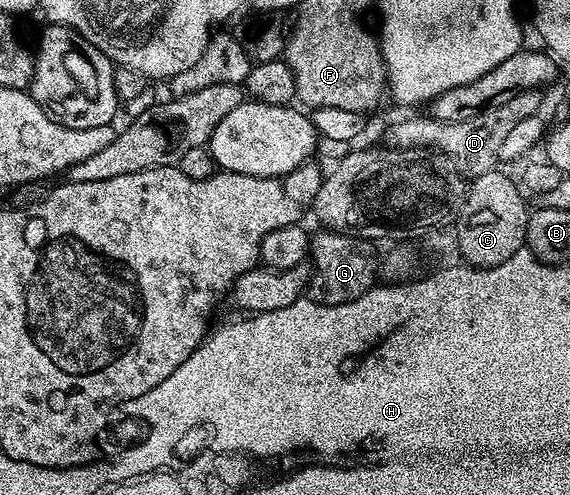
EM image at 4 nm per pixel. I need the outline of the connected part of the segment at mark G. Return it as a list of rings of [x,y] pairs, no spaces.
[[[318,230],[311,240],[309,254],[312,266],[311,282],[307,286],[306,298],[322,305],[335,306],[352,302],[371,289],[376,282],[375,273],[379,271],[379,257],[375,255],[376,246],[363,238],[345,236],[331,230]]]

